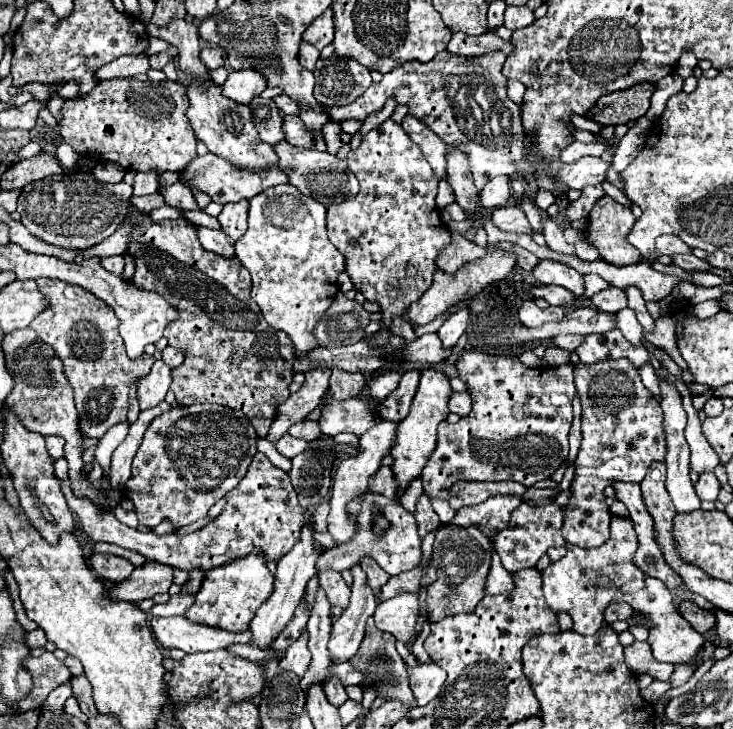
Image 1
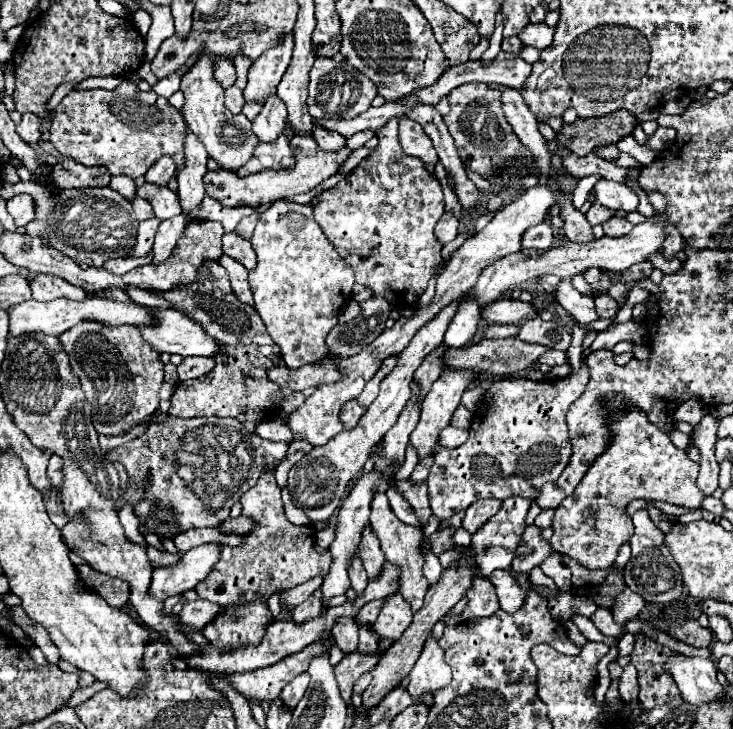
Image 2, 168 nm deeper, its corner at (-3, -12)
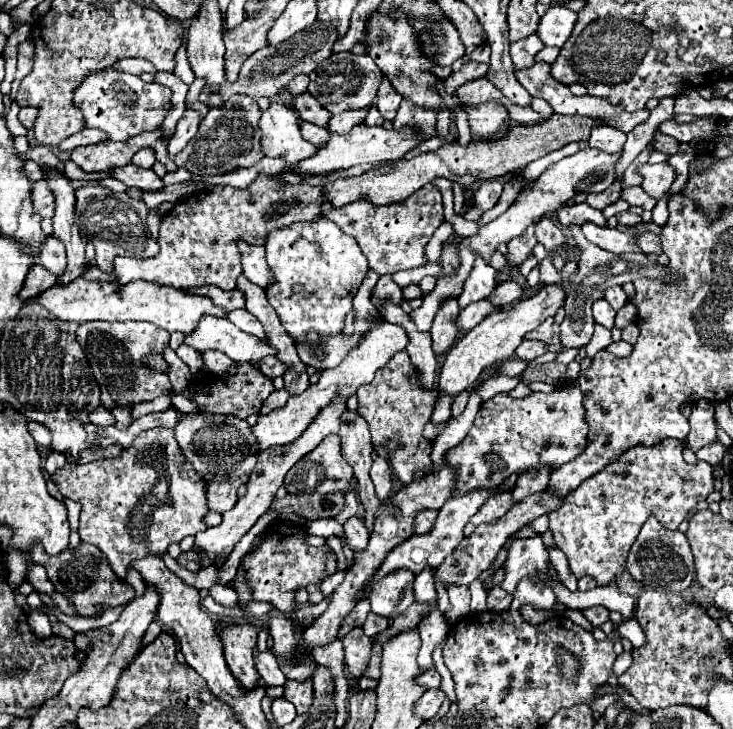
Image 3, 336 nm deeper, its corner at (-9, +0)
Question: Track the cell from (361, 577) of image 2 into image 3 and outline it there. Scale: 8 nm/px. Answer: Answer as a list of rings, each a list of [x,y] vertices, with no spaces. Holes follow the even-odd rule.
[[[356,516],[348,518],[344,522],[344,532],[346,532],[346,540],[348,540],[348,544],[350,544],[352,550],[366,548],[366,544],[368,544],[368,530],[362,524],[360,518],[356,518]]]

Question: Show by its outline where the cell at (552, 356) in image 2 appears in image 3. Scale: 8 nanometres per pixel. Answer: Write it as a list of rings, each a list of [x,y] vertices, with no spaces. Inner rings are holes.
[[[524,340],[514,354],[518,354],[520,360],[534,360],[538,356],[542,356],[546,352],[546,346],[542,346],[542,342],[536,342],[536,340]]]

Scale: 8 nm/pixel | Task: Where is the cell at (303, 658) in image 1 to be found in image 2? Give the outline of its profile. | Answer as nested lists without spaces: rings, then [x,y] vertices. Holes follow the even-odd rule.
[[[302,672],[302,674],[300,674],[300,676],[296,676],[294,680],[290,680],[290,682],[284,686],[282,694],[280,694],[280,698],[284,700],[284,704],[288,704],[288,706],[294,710],[294,708],[296,708],[296,704],[302,700],[302,696],[304,696],[304,692],[306,692],[308,682],[310,682],[308,672]]]

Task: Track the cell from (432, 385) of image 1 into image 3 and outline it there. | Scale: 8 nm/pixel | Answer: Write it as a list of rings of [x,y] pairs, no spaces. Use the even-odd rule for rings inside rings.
[[[552,284],[552,286],[544,286],[538,290],[538,294],[530,296],[530,298],[522,298],[516,304],[508,306],[502,312],[490,314],[486,316],[486,320],[482,320],[476,328],[472,328],[446,356],[442,372],[440,372],[440,382],[438,382],[438,394],[460,394],[464,390],[468,390],[480,376],[480,372],[490,364],[496,364],[500,360],[508,360],[512,358],[514,350],[520,346],[520,342],[524,340],[524,336],[538,328],[546,318],[556,316],[556,312],[564,306],[564,298],[566,292],[560,284]]]

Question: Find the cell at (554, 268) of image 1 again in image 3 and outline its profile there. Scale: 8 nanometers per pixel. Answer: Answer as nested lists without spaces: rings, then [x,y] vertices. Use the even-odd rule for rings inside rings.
[[[596,300],[594,302],[594,320],[598,322],[598,324],[602,324],[604,328],[608,328],[608,330],[612,330],[614,328],[614,316],[616,316],[616,310],[614,308],[610,308],[610,304],[606,304],[606,300]]]

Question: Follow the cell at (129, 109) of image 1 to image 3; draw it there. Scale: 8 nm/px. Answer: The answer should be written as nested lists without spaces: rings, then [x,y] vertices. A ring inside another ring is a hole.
[[[106,68],[102,72],[90,74],[82,86],[74,92],[74,102],[84,114],[86,128],[98,128],[104,130],[110,140],[128,140],[140,132],[156,130],[170,108],[170,96],[172,92],[156,82],[146,84],[140,76],[118,72],[114,68]]]

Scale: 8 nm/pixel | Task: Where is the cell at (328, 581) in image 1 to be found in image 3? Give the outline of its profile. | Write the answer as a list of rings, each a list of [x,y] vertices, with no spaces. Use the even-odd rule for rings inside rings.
[[[354,628],[342,638],[342,644],[344,644],[346,668],[350,670],[354,680],[360,680],[362,676],[366,676],[366,666],[368,666],[368,660],[370,660],[372,640],[364,636],[362,628]]]

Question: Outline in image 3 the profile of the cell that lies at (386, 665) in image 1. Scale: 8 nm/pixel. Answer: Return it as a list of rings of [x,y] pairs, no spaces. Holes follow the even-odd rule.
[[[374,612],[368,614],[366,622],[362,624],[362,630],[366,636],[376,636],[378,632],[382,632],[382,628],[388,628],[390,626],[390,620],[386,620],[384,616],[378,616]]]

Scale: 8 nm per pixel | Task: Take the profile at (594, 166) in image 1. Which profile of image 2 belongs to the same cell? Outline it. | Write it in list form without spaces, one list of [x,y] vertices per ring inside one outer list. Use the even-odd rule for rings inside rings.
[[[600,178],[594,184],[590,196],[594,198],[594,202],[604,204],[612,210],[630,212],[636,210],[638,206],[638,196],[626,184],[616,184],[614,180],[606,180],[606,178]]]

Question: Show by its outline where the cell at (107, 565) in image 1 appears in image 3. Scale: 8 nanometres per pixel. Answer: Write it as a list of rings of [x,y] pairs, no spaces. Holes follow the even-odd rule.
[[[80,542],[76,548],[68,546],[66,552],[60,552],[58,556],[46,556],[42,544],[34,544],[34,548],[30,550],[30,560],[32,564],[42,564],[46,568],[54,590],[66,594],[66,598],[74,604],[74,608],[78,608],[78,614],[82,616],[94,616],[94,608],[98,604],[102,604],[102,608],[106,610],[112,606],[124,606],[136,596],[130,584],[124,584],[122,580],[118,580],[118,576],[114,576],[104,554],[92,544]]]

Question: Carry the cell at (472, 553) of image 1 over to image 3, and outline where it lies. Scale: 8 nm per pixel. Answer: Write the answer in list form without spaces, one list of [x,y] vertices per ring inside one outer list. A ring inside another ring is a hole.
[[[492,588],[488,594],[488,610],[492,612],[506,612],[506,608],[510,608],[512,604],[512,596],[508,592],[504,592],[502,588]]]

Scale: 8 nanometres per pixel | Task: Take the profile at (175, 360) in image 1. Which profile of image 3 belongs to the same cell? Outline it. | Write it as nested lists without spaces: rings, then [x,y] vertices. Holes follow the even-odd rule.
[[[206,350],[202,352],[206,370],[210,374],[234,374],[236,372],[236,362],[230,360],[226,354],[222,352],[214,352],[214,350]]]

